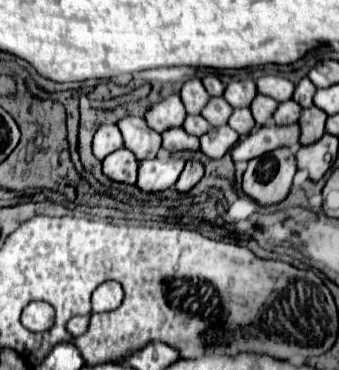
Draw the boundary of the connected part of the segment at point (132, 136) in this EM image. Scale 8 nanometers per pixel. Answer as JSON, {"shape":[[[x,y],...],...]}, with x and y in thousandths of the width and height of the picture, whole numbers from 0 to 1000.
{"shape":[[[369,316],[351,327],[351,349],[369,376],[369,397],[404,424],[404,435],[457,430],[475,403],[475,365],[457,359],[428,322]]]}

